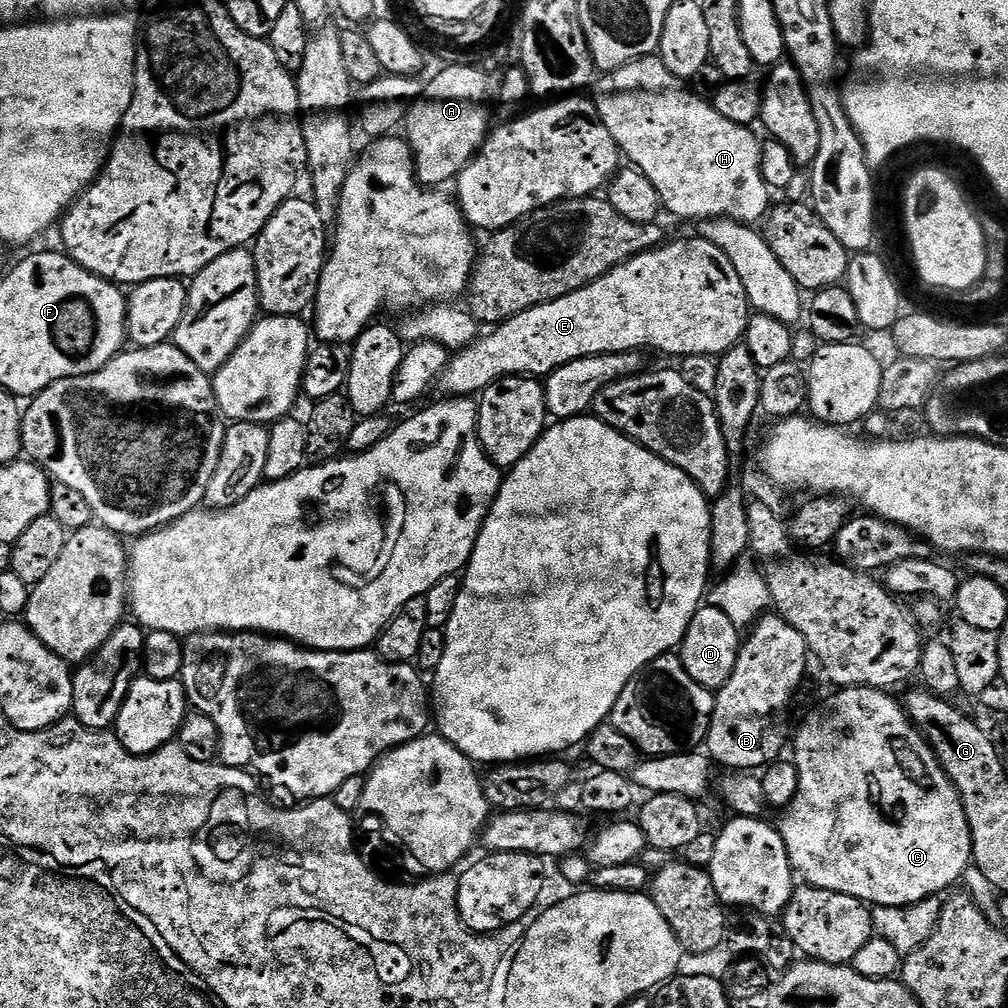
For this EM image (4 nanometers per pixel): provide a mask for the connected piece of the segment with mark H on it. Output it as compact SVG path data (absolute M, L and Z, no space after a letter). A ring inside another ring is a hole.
M659 55L643 56L641 60L630 62L618 70L603 73L595 81L595 88L594 103L606 130L610 130L627 163L650 178L654 190L658 190L665 213L673 212L693 222L723 218L753 226L767 217L770 189L762 178L761 137L756 137L747 124L722 118L709 101L696 95L685 81L670 74Z

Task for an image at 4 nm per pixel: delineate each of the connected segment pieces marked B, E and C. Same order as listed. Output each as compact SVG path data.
M779 614L757 620L743 637L734 674L715 693L716 705L706 741L707 755L715 763L717 760L721 769L763 770L785 755L784 747L790 744L788 707L804 680L808 660L806 638Z
M676 240L630 258L619 264L593 284L574 290L557 300L534 306L514 318L497 324L466 348L449 359L441 373L438 388L449 397L471 397L507 376L547 378L554 370L587 356L611 352L640 352L653 348L668 356L713 356L719 358L743 341L748 328L750 305L748 295L734 270L734 262L726 258L718 246L708 240Z
M842 688L833 691L829 700L824 700L804 721L800 729L794 732L794 763L798 770L798 794L791 804L783 809L784 816L778 821L780 836L786 842L788 860L797 873L804 875L804 884L813 884L822 890L834 890L838 894L850 894L864 904L881 908L882 906L910 906L922 902L928 896L944 894L951 884L959 885L964 872L973 863L972 831L966 818L966 810L960 801L956 787L942 770L934 750L928 745L926 737L920 733L899 699L879 688Z

